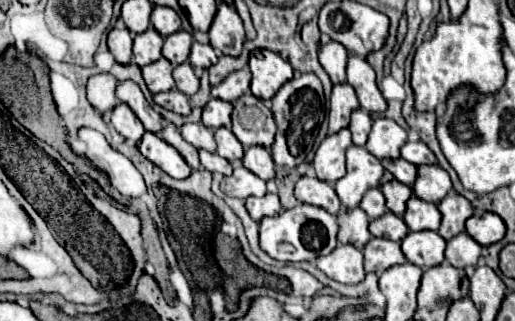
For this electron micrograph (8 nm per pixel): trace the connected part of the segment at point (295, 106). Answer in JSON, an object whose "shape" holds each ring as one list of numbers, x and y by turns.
{"shape":[[296,72,294,78,286,82,278,90,278,94,272,98,272,112,278,126,276,142,270,148,272,158,278,166,296,168,306,158,306,154,314,148,316,138,326,124,326,98,324,98,322,82,318,80,318,76]]}

